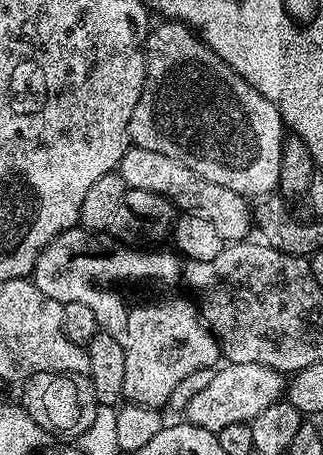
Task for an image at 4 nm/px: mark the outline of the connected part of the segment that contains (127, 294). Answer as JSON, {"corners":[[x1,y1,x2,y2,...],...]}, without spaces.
{"corners":[[72,229,58,235,37,257,33,281,45,297,53,297,53,301,62,304,81,301,81,305,86,305,97,316,100,328,108,331,121,344,121,349,125,349,124,400,159,409,170,404,173,389,177,389,188,373,214,368,220,362,221,352,215,334,204,323,198,306,186,294,167,295,163,299,163,287,175,287,181,283,181,259,170,250,155,250,159,249,136,249,103,233]]}

